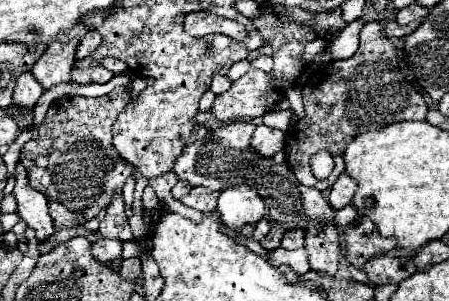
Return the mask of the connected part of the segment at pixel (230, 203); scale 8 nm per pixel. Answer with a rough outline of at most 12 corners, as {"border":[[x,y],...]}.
{"border":[[238,185],[222,191],[218,211],[228,229],[266,215],[258,193]]}

